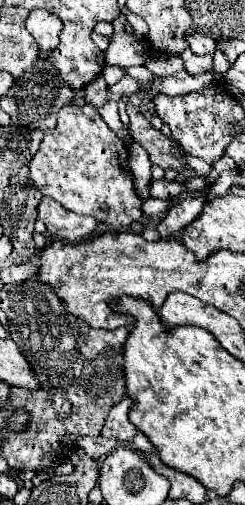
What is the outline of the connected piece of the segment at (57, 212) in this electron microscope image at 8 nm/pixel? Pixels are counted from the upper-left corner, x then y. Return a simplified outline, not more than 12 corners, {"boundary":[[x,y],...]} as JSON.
{"boundary":[[46,196],[38,218],[48,234],[68,242],[90,238],[98,226]]}

